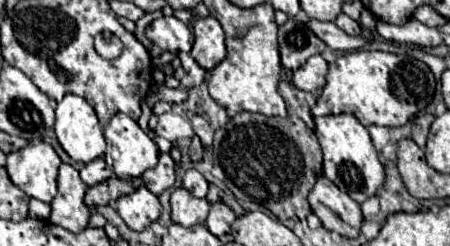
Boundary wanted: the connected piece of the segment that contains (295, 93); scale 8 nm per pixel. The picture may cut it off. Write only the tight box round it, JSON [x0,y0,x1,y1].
[213,80,323,220]

